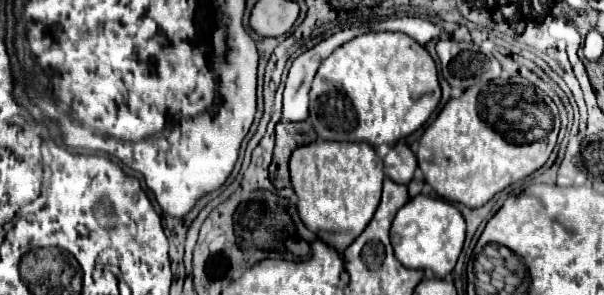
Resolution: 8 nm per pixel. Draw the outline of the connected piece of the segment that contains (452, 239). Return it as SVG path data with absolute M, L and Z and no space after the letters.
M422 193L412 197L394 217L390 229L390 241L396 259L408 269L430 269L436 277L446 277L462 251L466 223L460 211L444 199L424 197Z

